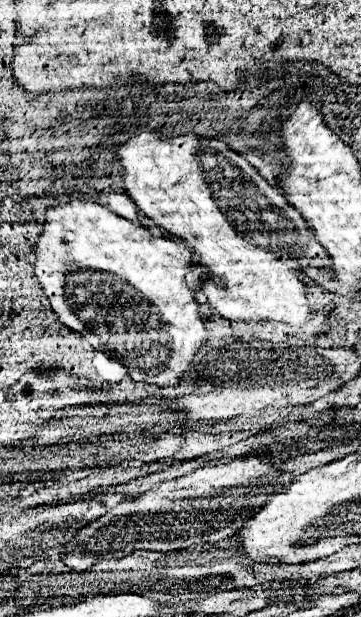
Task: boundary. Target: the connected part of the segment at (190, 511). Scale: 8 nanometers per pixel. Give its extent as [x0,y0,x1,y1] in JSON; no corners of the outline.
[64,456,290,572]

